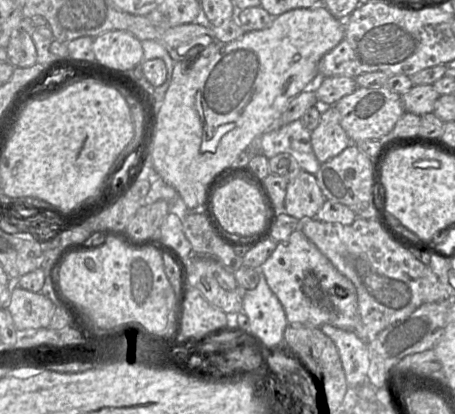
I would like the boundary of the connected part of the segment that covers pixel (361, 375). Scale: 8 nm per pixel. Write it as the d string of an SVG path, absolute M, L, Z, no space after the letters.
M328 324L320 326L320 329L334 342L338 350L348 387L357 388L366 384L369 369L369 352L367 342L359 338L354 330L343 330Z

